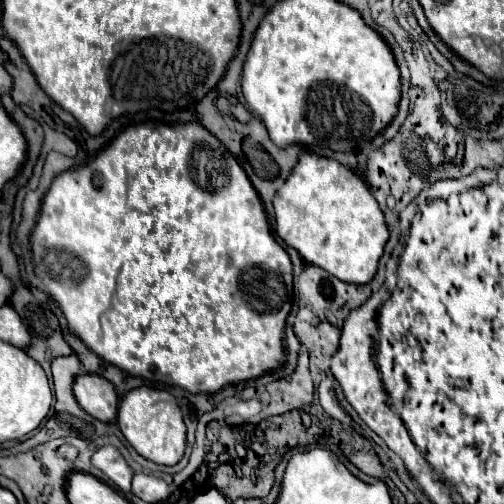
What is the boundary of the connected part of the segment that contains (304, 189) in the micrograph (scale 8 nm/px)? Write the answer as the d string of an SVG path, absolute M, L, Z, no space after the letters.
M301 154L279 196L273 198L273 208L277 234L285 240L285 244L295 248L305 258L305 262L321 266L339 280L351 284L367 284L375 276L377 262L389 238L389 230L377 200L371 196L367 184L353 170L317 154Z

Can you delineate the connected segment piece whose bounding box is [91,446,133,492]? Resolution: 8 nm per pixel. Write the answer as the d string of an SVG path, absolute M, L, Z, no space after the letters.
M103 446L91 456L91 464L99 468L103 474L107 474L123 492L129 492L131 488L131 476L133 470L127 466L123 456L113 446Z

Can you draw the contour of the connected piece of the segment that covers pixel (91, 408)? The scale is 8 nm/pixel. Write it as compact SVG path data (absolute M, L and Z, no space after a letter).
M81 374L75 378L73 384L75 398L79 406L101 422L113 422L117 416L117 402L119 396L115 386L97 374Z

